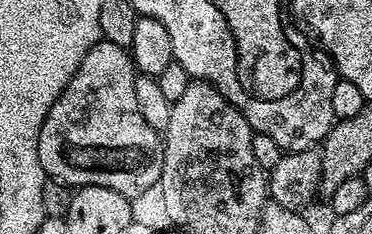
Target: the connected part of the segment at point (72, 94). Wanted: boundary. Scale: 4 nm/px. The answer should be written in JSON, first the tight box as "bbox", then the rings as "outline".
{"bbox":[38,39,164,202],"outline":[[[100,39],[85,54],[66,90],[49,110],[38,134],[38,160],[46,177],[60,179],[68,186],[104,186],[112,188],[130,202],[145,195],[158,185],[164,164],[164,146],[160,131],[146,124],[137,106],[135,79],[137,77],[130,51]]]}

